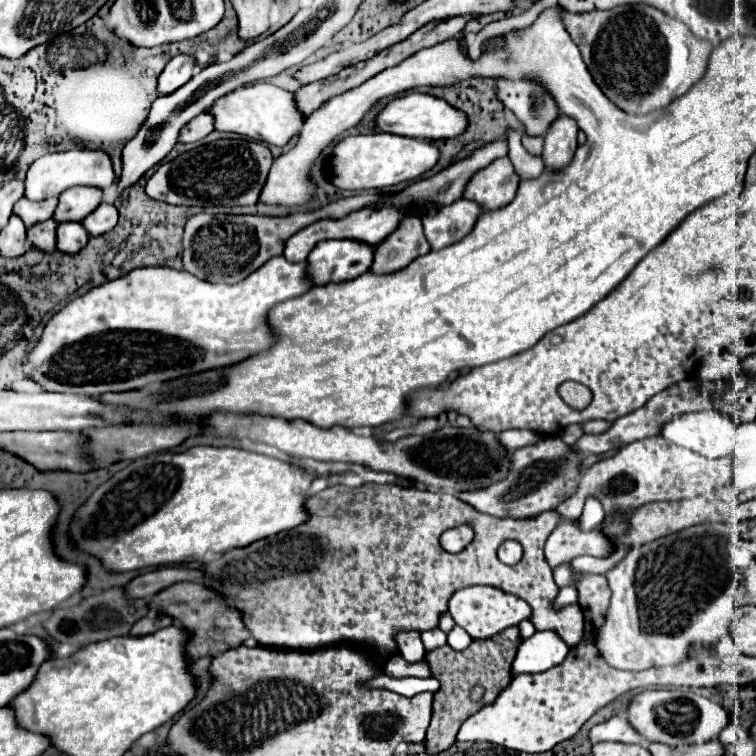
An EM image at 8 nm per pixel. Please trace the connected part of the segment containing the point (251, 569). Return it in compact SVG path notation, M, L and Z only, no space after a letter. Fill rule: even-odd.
M339 484L339 486L331 486L319 494L313 494L309 500L307 500L307 508L311 512L311 518L303 524L299 524L297 528L293 530L287 530L287 532L279 532L275 536L269 536L269 538L263 538L263 540L257 540L249 546L243 546L243 548L235 548L235 550L229 550L221 560L215 560L215 562L207 562L203 564L203 570L207 572L205 576L205 584L211 584L211 588L219 594L223 594L229 602L233 602L233 606L241 608L245 612L245 626L249 626L253 638L261 644L261 646L269 646L269 648L285 648L285 650L311 650L311 648L321 648L321 646L337 646L337 644L343 644L343 640L351 642L351 644L361 644L363 648L371 648L373 654L377 656L391 656L397 652L397 646L395 646L395 640L393 636L397 632L403 632L403 630L421 630L421 628L437 628L439 626L439 616L443 612L449 610L449 596L453 596L453 592L457 592L459 588L465 588L465 586L471 586L471 584L491 584L491 586L497 586L505 592L511 592L519 598L523 598L531 608L531 616L529 620L533 622L533 626L537 630L555 630L565 642L567 646L575 646L581 642L581 636L583 636L583 612L581 612L581 606L579 604L569 604L569 606L563 606L563 608L555 608L555 598L559 594L559 586L553 582L553 576L551 576L551 566L549 562L545 560L545 554L543 554L543 546L545 546L545 540L547 536L557 528L561 516L559 512L555 510L549 510L549 512L541 512L539 516L533 516L533 518L521 518L521 520L493 520L493 516L477 516L477 512L473 512L473 508L469 508L467 504L461 504L461 500L457 500L457 496L449 494L449 492L427 492L427 490L419 490L415 486L411 488L403 488L403 486L397 486L397 484L361 484L357 488L349 488L345 484ZM465 520L473 520L473 542L459 554L449 554L441 548L439 544L439 536L443 534L443 530L447 528L453 528L453 526L461 526L465 524ZM507 538L513 538L517 540L521 546L523 546L523 560L515 566L507 566L507 564L501 564L501 560L497 560L497 548L503 540Z

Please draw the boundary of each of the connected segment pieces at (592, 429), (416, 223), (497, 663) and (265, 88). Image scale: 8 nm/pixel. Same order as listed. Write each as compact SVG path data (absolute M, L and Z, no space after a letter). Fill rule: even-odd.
M589 420L583 424L585 434L601 434L601 432L607 432L609 428L611 428L611 422L607 420Z
M405 218L401 222L401 228L397 228L391 236L387 236L375 250L375 260L371 264L373 272L393 272L393 270L401 270L405 268L411 260L415 260L421 254L427 254L431 250L425 234L423 234L423 226L421 226L421 218Z
M511 626L493 638L473 640L469 644L469 648L465 648L461 652L449 648L449 646L441 646L441 648L435 648L425 654L425 662L431 666L433 678L437 678L441 682L441 690L433 698L433 716L431 716L431 726L427 730L427 752L429 754L443 752L449 746L453 746L461 724L469 716L479 712L485 704L491 704L495 700L495 696L509 684L511 662L515 658L519 642L521 642L521 638L517 632L517 626ZM473 686L485 688L485 694L479 702L473 702L469 698L469 690Z
M267 82L237 88L235 92L219 98L209 112L215 116L215 130L243 134L255 142L265 142L273 146L285 146L293 138L293 134L301 132L305 124L305 114L297 108L295 96Z

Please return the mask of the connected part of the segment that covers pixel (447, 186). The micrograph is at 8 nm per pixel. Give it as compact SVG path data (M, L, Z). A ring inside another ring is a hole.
M495 140L495 142L487 142L487 144L483 144L481 148L477 148L477 150L473 150L467 158L463 158L463 160L459 160L459 162L455 162L455 164L451 164L449 168L445 168L445 170L441 170L439 174L435 174L433 178L429 178L429 180L419 180L419 182L415 182L415 184L411 184L411 186L407 186L403 192L399 192L397 196L395 196L395 204L397 206L407 206L409 210L413 210L413 212L419 212L421 210L421 206L423 206L423 202L437 202L437 204L451 204L453 200L459 200L461 196L463 196L463 190L465 190L465 186L469 184L469 180L473 178L473 174L477 172L477 170L481 170L481 168L485 168L485 166L489 166L493 160L497 160L497 158L503 158L503 156L507 156L509 154L509 148L507 148L507 144L505 144L505 140Z

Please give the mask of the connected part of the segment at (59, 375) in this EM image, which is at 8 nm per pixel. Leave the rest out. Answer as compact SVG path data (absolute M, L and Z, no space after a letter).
M285 256L271 258L237 284L237 292L233 294L237 294L239 304L231 304L227 284L205 282L185 270L173 270L169 266L135 268L123 278L111 280L71 300L45 324L39 344L29 354L29 362L35 366L33 380L49 392L101 396L145 388L153 382L169 382L213 368L227 368L275 346L279 336L269 326L267 312L279 302L305 294L309 288L313 288L313 282L307 276L307 262L295 264L285 260Z

